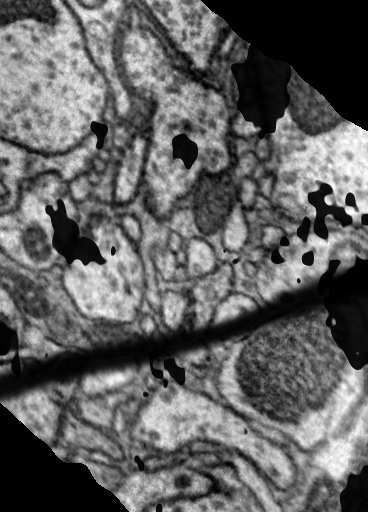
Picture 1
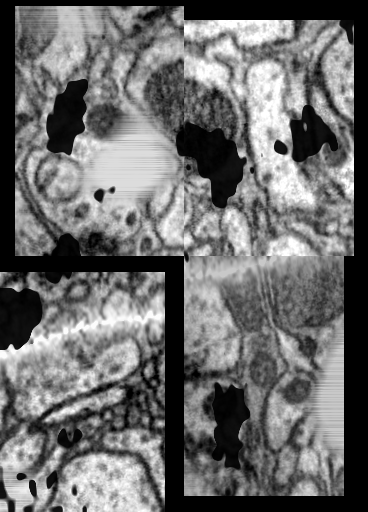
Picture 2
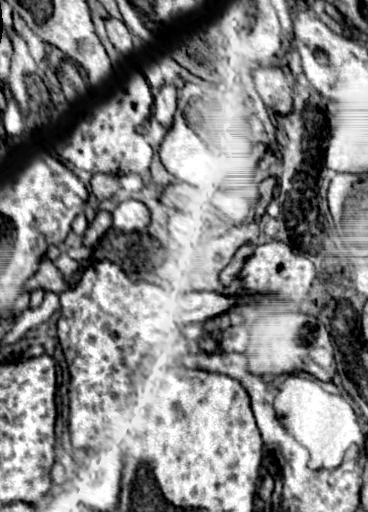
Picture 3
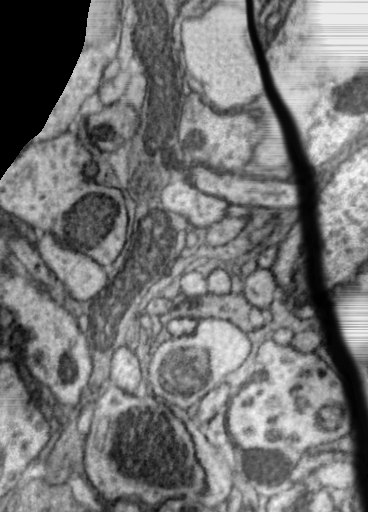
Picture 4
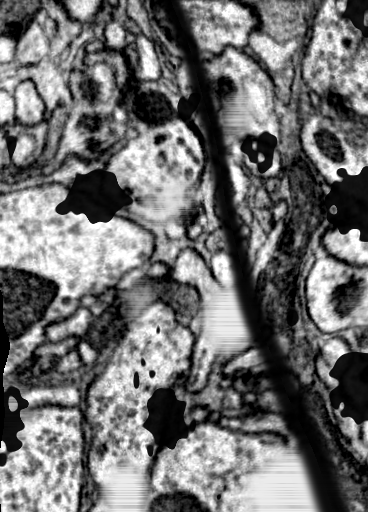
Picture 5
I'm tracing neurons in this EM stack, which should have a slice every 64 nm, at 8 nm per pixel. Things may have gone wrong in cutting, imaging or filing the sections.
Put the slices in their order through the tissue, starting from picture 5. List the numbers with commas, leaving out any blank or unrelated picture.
5, 4, 3, 1, 2

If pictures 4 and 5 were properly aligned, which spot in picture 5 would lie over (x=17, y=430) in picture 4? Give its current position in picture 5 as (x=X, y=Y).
(x=339, y=70)

